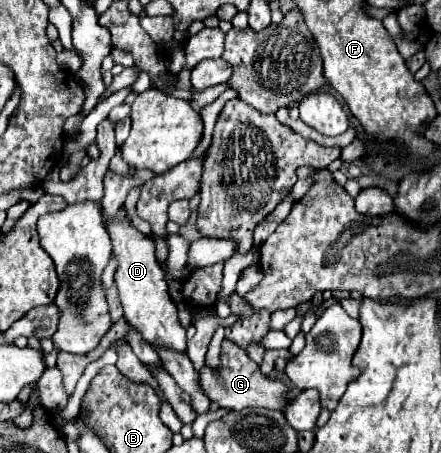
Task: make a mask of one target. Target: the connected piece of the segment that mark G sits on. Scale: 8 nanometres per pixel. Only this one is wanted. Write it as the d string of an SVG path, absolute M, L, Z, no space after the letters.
M223 340L223 346L221 346L219 370L209 370L209 366L205 364L201 370L197 370L197 374L199 374L199 386L203 394L207 394L209 400L217 402L219 406L227 406L233 410L243 410L253 406L283 410L287 404L287 398L285 398L287 388L279 380L271 380L265 374L261 374L259 366L247 356L247 352L229 340Z

